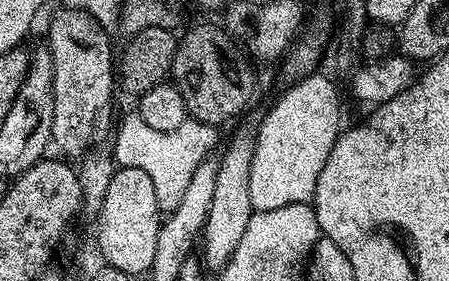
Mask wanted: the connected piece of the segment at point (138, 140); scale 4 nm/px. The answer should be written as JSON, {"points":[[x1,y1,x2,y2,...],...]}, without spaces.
{"points":[[134,116,132,120,123,122,122,134,116,138,112,156,119,167,145,170,156,188,159,209,169,212,180,204,193,173,207,159,207,153,215,146,218,134,217,127,191,118,187,118,173,131,160,131,150,128,139,116]]}

